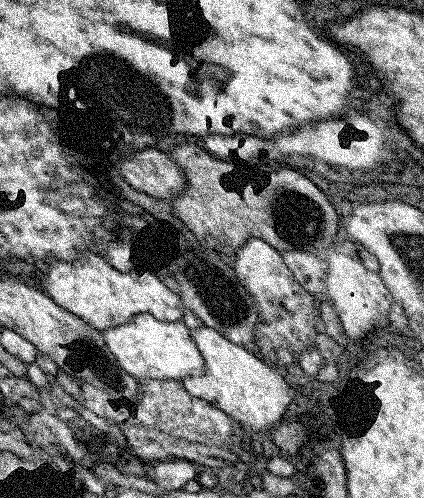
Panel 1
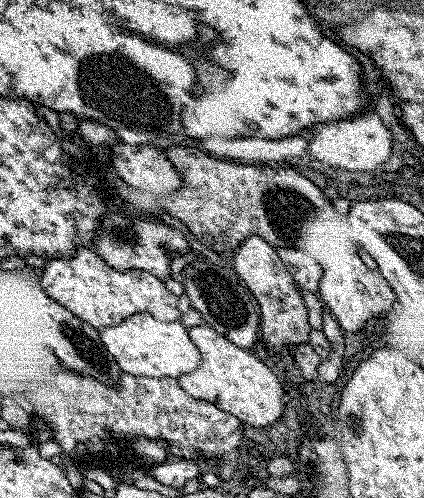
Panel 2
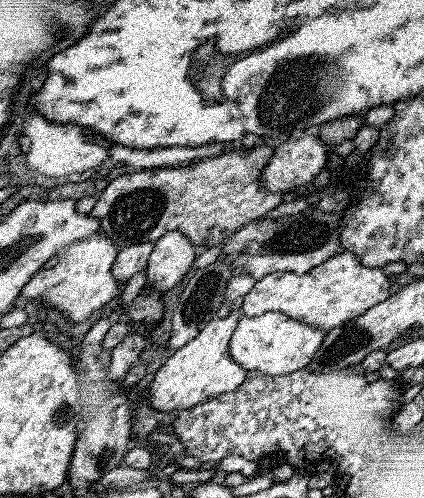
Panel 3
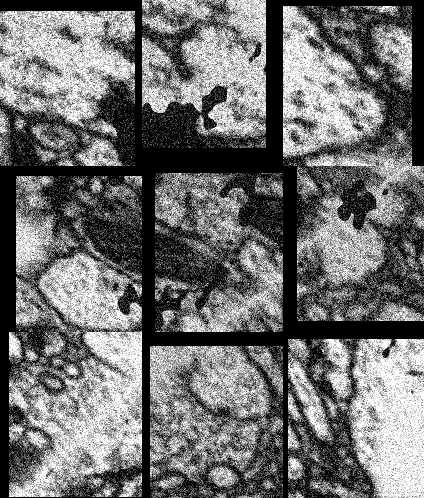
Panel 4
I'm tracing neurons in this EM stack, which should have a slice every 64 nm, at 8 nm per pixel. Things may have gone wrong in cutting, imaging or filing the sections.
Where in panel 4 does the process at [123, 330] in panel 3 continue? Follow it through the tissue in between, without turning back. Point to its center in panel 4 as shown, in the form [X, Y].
[317, 314]

